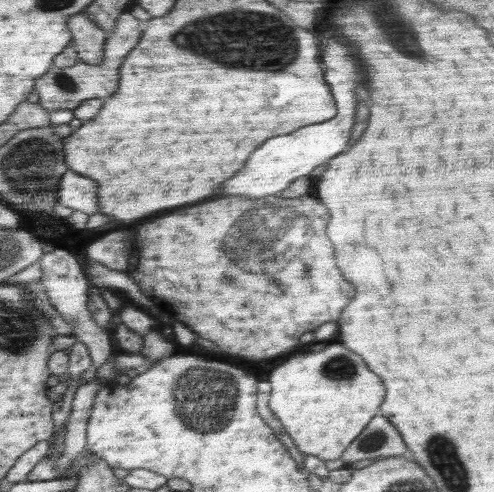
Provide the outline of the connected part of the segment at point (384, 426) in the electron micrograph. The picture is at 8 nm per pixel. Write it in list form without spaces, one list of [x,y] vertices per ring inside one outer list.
[[[376,414],[368,426],[344,450],[340,460],[345,466],[360,460],[378,460],[386,457],[400,457],[407,446],[398,429]]]

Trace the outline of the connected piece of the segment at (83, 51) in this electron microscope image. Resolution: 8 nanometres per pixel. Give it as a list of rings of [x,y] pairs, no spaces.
[[[84,12],[70,18],[70,32],[79,62],[98,66],[104,60],[104,42],[108,38],[108,33],[100,30],[98,24],[84,16]]]

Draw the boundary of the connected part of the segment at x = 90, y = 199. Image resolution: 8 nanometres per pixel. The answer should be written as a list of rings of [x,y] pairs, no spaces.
[[[68,170],[64,172],[58,188],[57,198],[60,205],[74,211],[81,211],[88,216],[99,212],[96,180]]]

